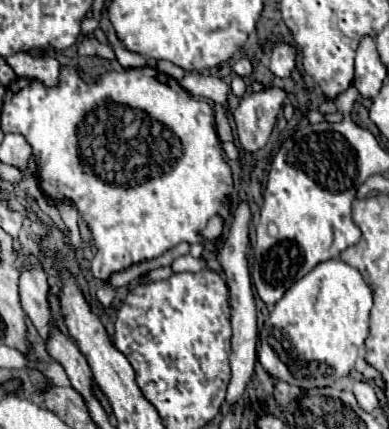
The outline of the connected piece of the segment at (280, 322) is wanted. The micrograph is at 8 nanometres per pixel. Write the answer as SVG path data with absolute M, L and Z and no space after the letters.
M338 259L324 261L316 265L308 275L304 275L300 281L296 281L270 311L270 327L266 327L266 331L262 331L258 339L258 363L272 379L296 385L300 389L328 387L336 379L348 375L354 369L356 357L362 351L364 341L368 337L370 309L372 289L366 285L358 269Z

